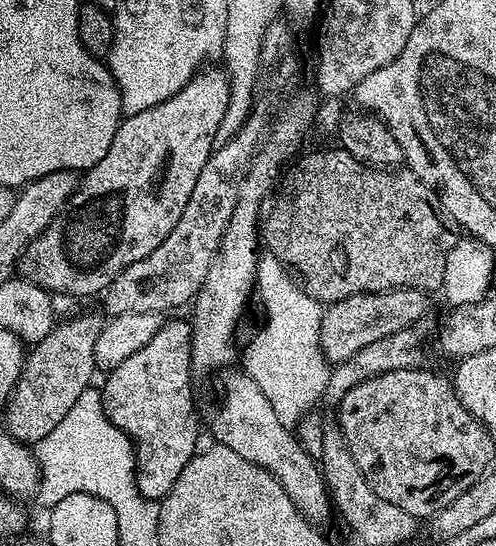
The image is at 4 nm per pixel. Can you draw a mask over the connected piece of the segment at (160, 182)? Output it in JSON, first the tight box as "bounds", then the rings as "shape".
{"bounds":[18,65,232,296],"shape":[[[208,65],[197,71],[174,97],[150,109],[142,109],[142,113],[121,118],[120,128],[106,157],[83,172],[80,185],[68,206],[18,260],[19,266],[24,266],[25,276],[56,295],[99,296],[108,290],[114,277],[118,277],[124,267],[134,265],[134,261],[142,261],[142,257],[154,253],[154,249],[158,249],[158,245],[170,237],[174,225],[178,225],[178,217],[182,217],[182,209],[186,209],[186,201],[190,201],[190,193],[194,193],[202,165],[206,165],[217,146],[216,134],[230,105],[232,80],[229,73],[223,66],[212,66],[216,65]]]}

